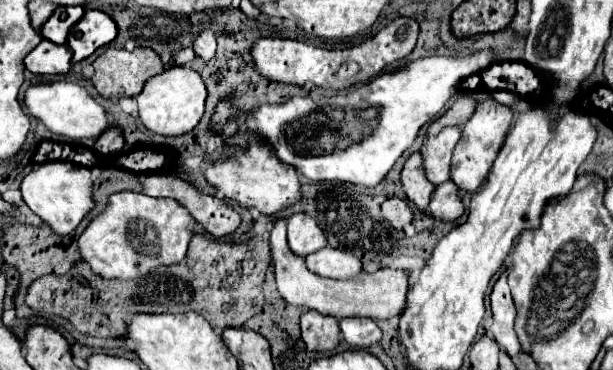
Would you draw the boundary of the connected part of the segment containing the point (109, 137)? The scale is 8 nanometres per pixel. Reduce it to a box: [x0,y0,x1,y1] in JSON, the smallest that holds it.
[94,126,124,156]

